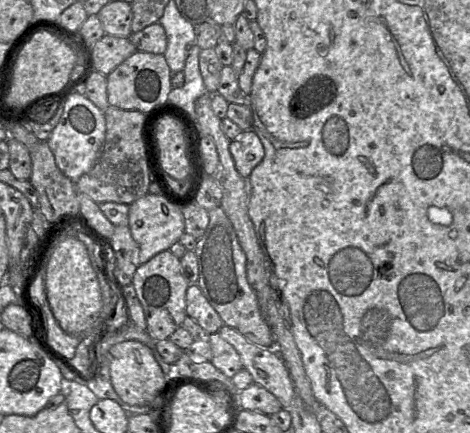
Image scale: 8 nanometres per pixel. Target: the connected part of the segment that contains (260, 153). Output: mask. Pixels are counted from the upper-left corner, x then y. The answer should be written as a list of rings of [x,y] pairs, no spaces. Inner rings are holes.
[[[252,129],[243,130],[239,136],[231,140],[229,151],[238,173],[245,179],[250,176],[265,155],[260,138]]]

